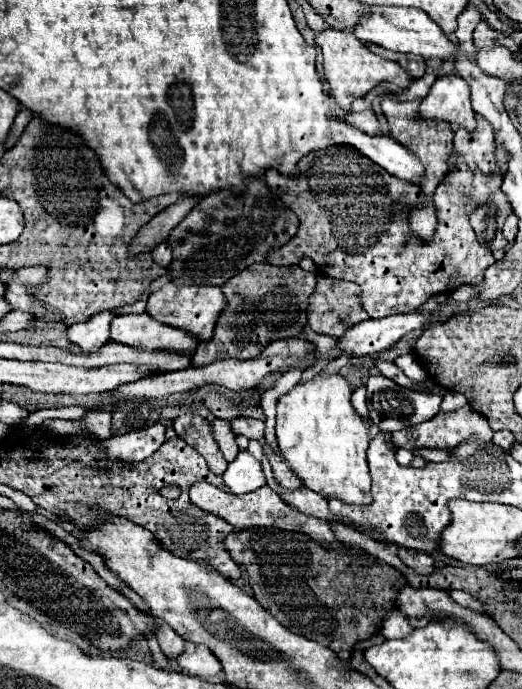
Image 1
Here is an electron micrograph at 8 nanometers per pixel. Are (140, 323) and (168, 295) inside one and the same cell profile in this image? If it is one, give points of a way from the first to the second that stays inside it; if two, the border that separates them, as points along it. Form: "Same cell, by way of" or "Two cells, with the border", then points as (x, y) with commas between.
Two cells, with the border (146, 311), (159, 322), (188, 330), (200, 341)

